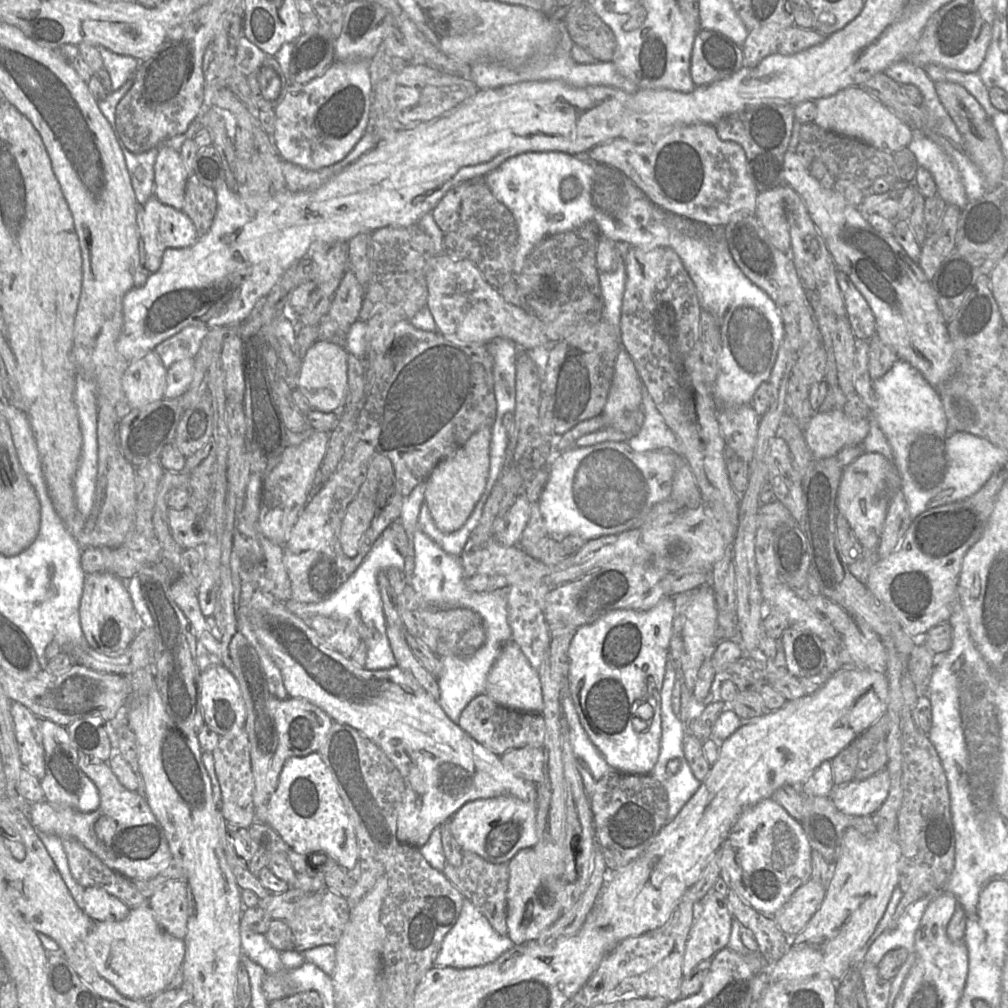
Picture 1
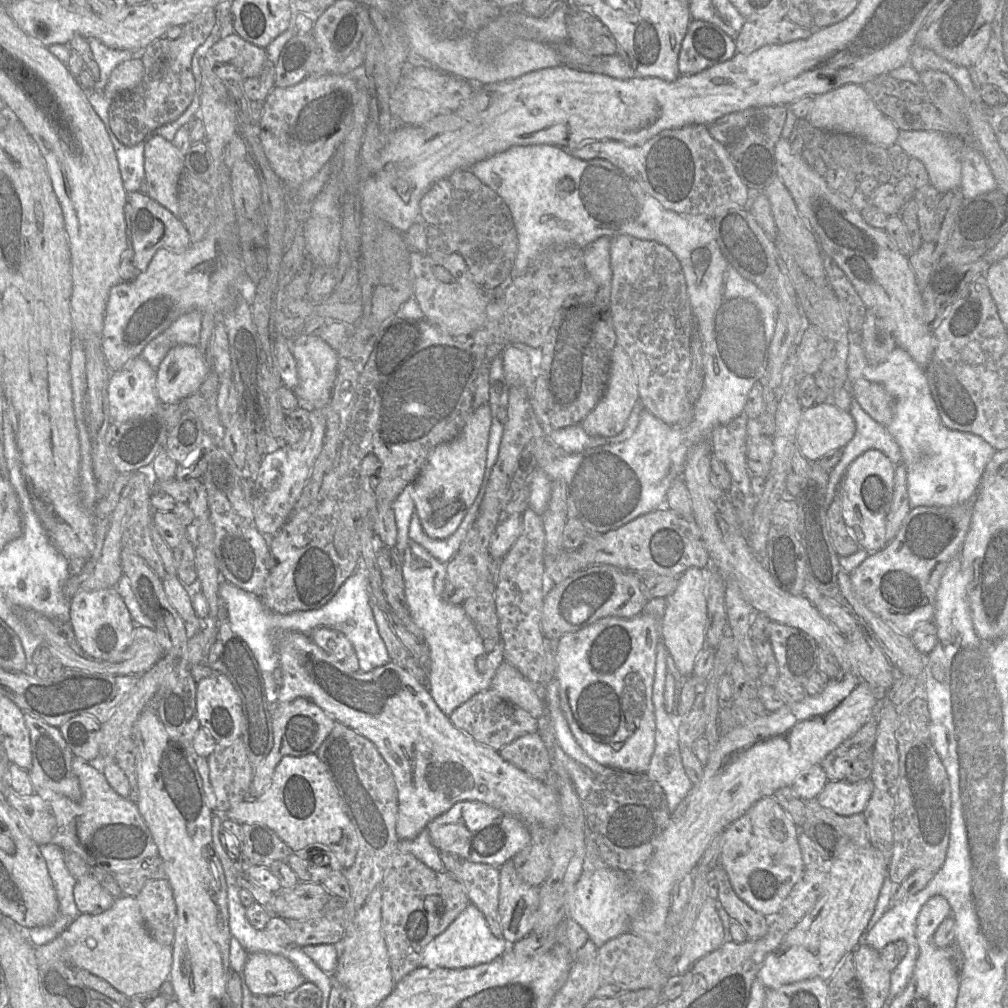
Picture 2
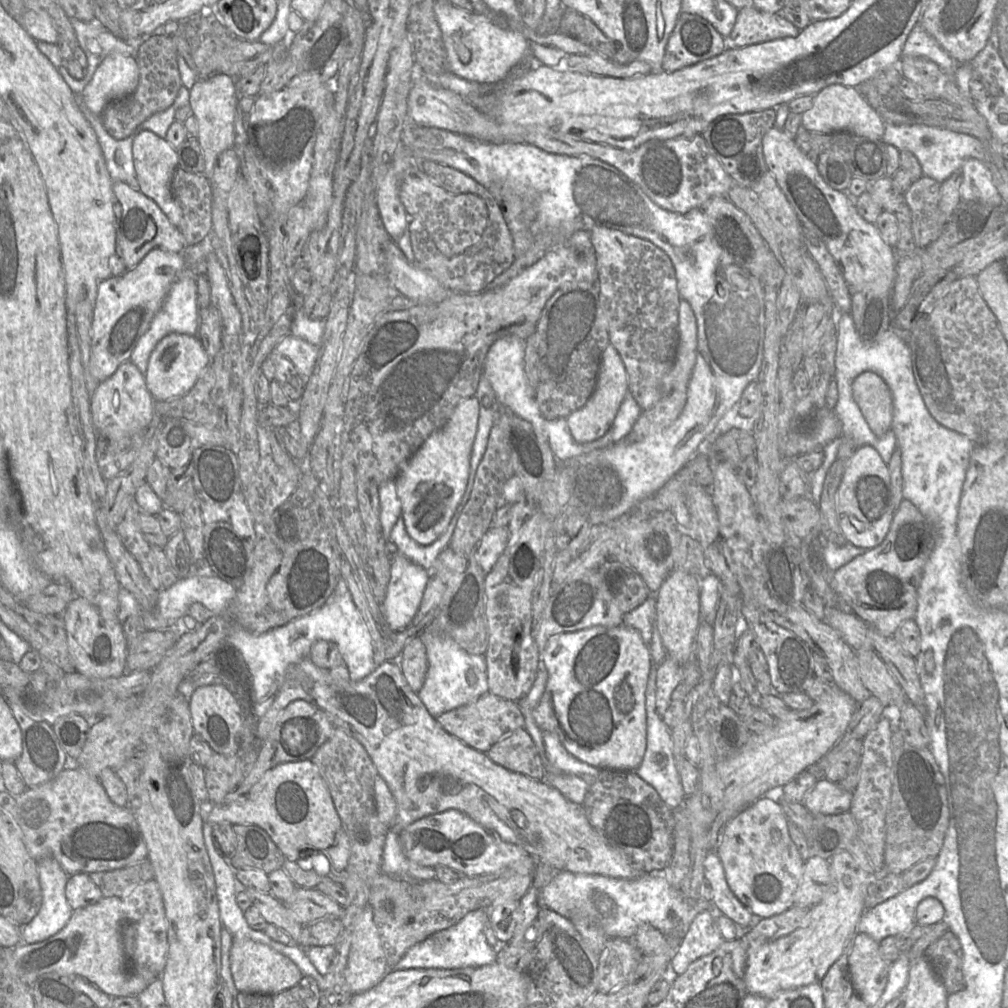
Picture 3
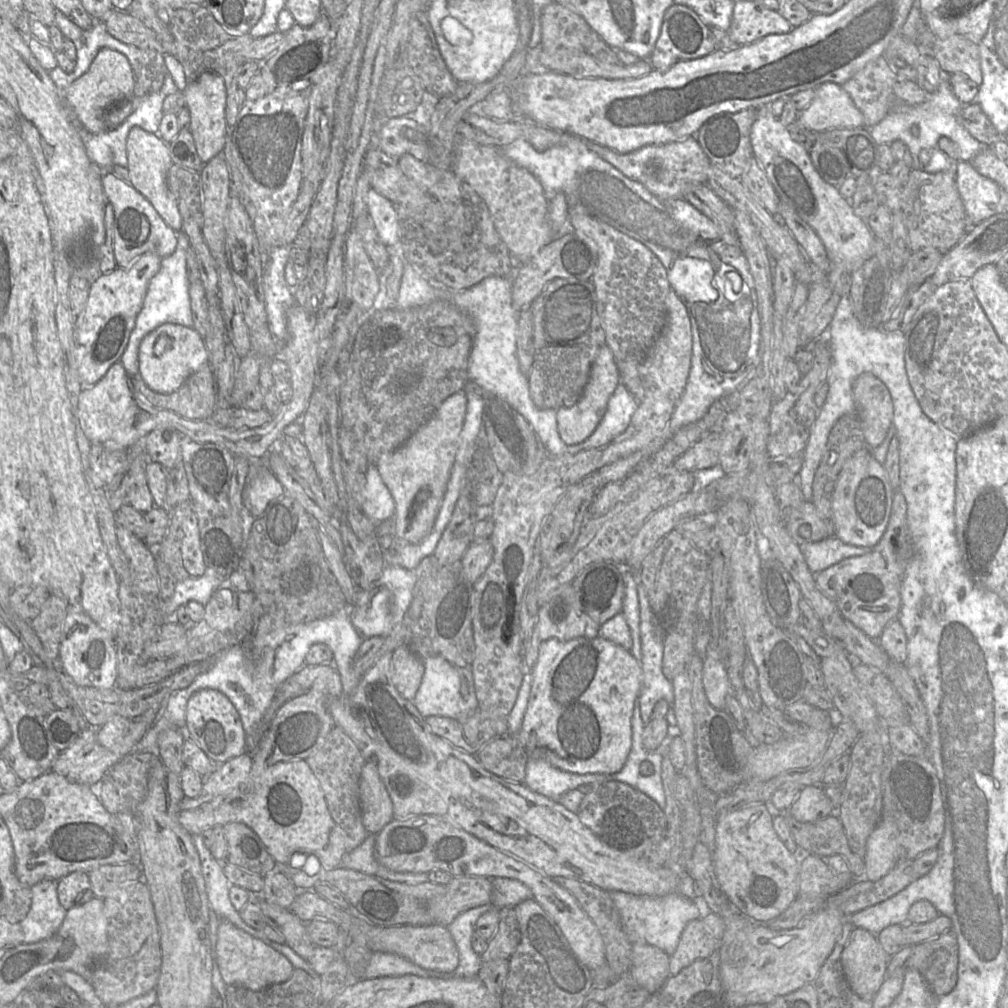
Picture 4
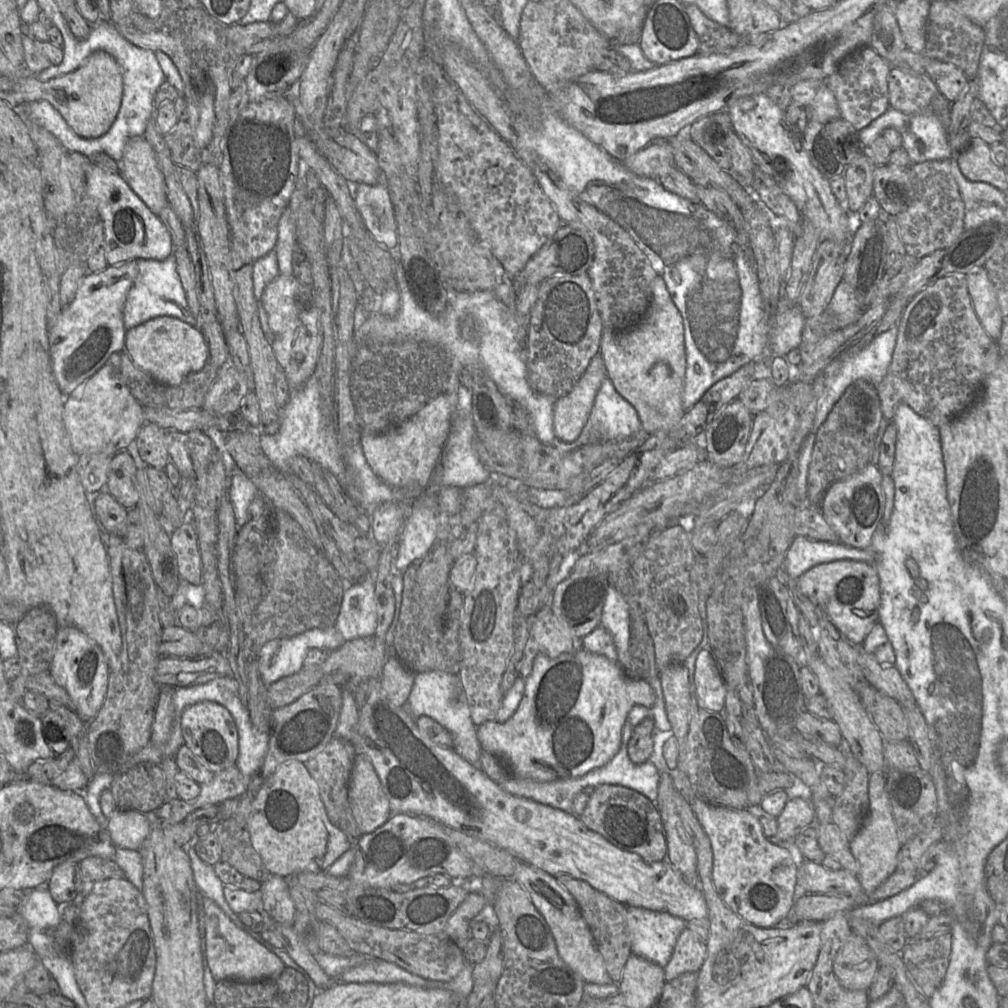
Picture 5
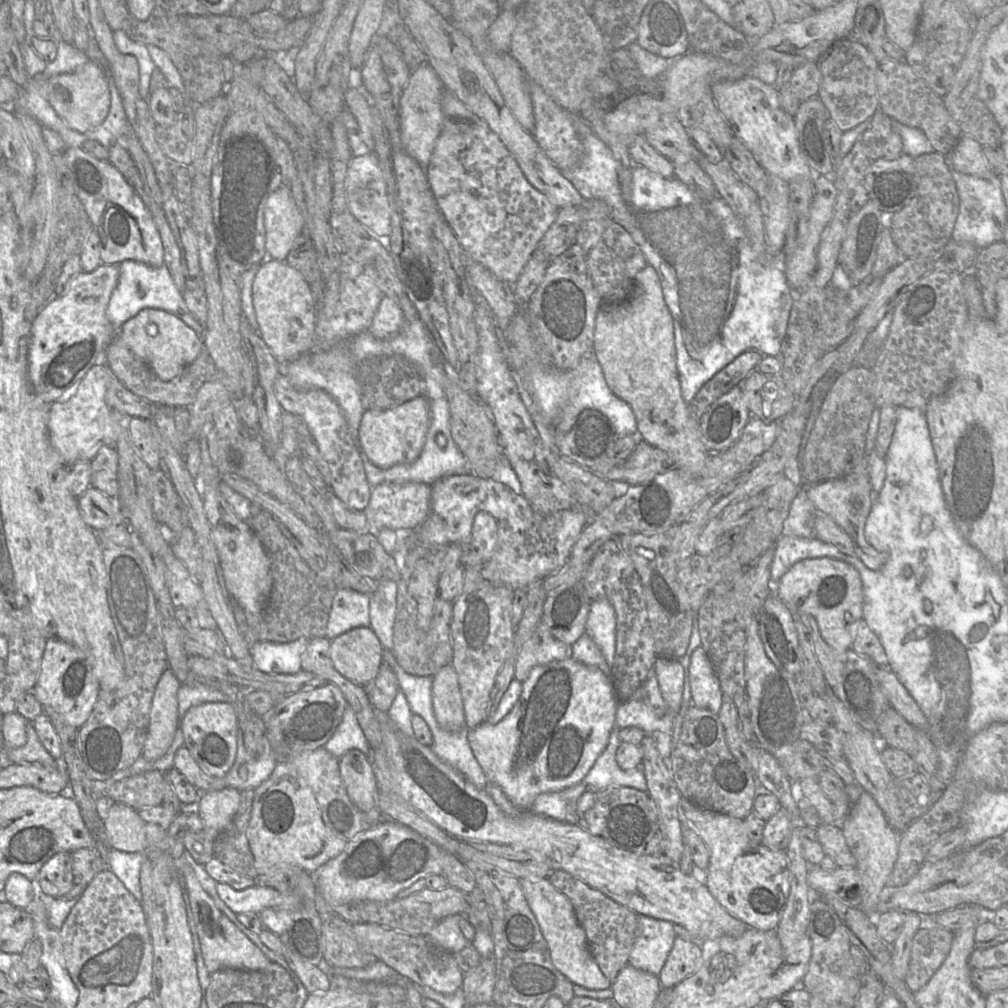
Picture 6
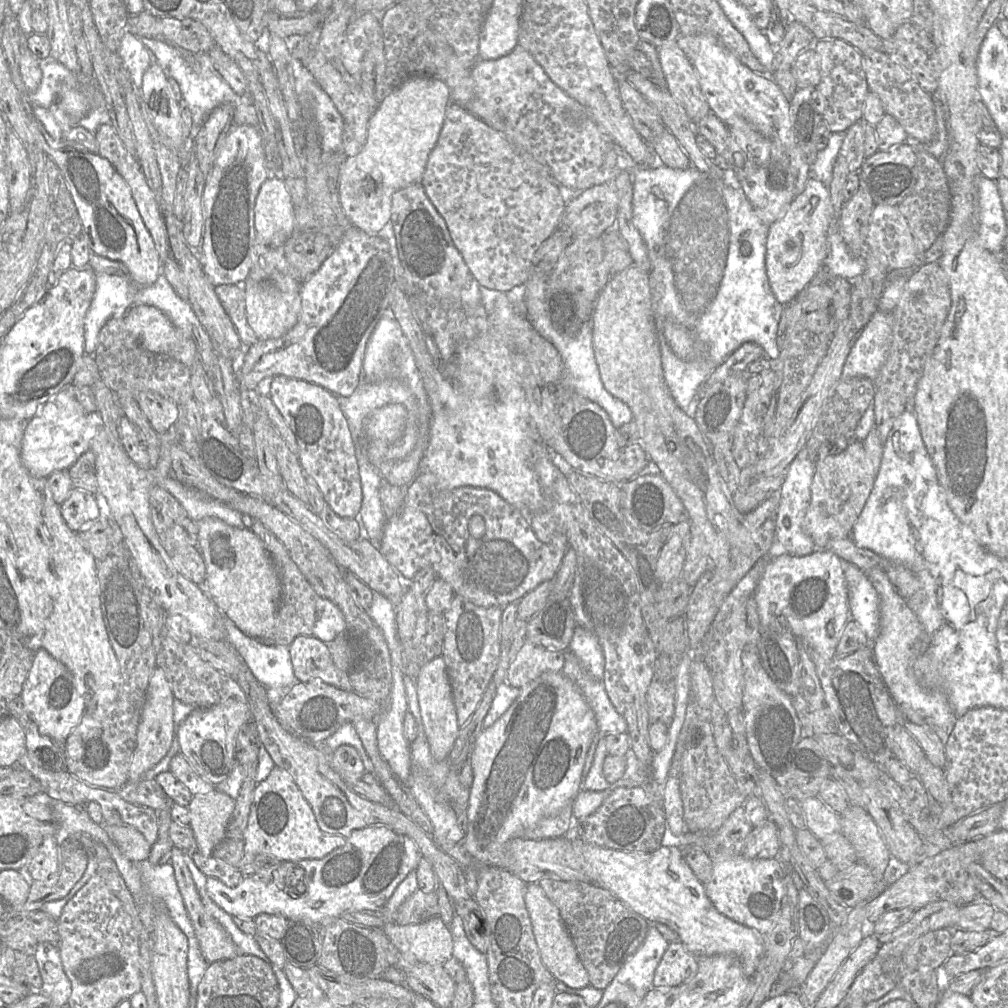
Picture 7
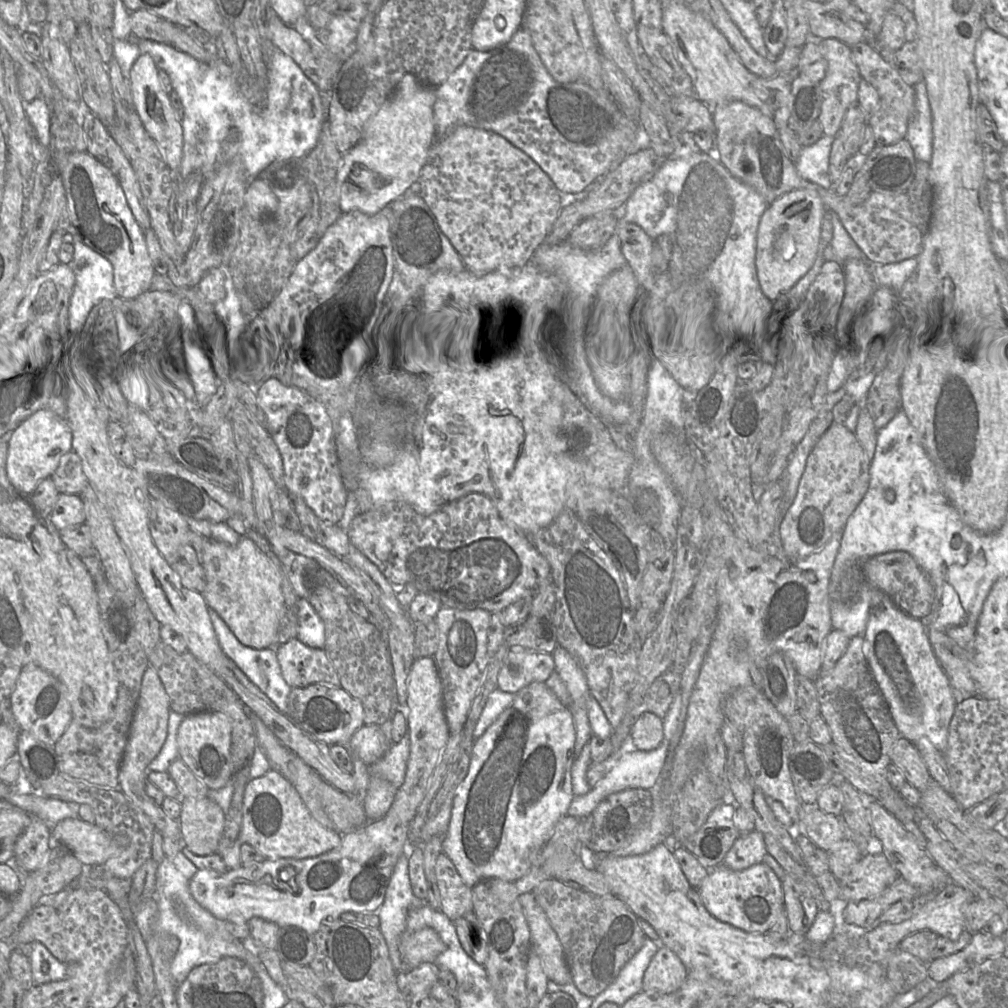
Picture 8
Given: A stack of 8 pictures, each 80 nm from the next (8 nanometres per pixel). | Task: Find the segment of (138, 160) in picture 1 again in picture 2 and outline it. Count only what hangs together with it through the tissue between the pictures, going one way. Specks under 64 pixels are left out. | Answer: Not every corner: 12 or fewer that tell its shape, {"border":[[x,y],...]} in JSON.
{"border":[[106,129],[123,185],[141,191],[144,143],[128,147]]}

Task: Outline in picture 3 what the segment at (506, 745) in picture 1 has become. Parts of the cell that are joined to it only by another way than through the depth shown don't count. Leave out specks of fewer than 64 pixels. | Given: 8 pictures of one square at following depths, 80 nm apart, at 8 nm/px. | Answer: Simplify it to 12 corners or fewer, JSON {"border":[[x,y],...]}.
{"border":[[490,692],[436,719],[481,752],[523,729],[518,702]]}

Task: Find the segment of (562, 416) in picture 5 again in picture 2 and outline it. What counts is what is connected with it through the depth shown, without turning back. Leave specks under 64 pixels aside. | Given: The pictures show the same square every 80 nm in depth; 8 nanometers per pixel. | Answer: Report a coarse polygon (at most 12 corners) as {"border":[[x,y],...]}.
{"border":[[612,352],[605,393],[579,425],[589,435],[615,436],[638,402],[631,359]]}

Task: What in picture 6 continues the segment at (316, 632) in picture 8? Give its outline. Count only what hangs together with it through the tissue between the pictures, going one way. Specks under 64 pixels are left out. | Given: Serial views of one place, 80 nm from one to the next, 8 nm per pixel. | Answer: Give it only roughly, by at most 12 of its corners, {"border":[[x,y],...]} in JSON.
{"border":[[339,589],[325,638],[370,627],[370,595]]}

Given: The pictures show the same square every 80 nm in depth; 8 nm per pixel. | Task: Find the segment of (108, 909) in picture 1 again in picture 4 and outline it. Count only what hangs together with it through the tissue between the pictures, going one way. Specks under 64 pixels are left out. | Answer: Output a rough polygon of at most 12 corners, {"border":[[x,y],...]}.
{"border":[[72,872],[57,882],[66,910],[95,897],[86,872]]}

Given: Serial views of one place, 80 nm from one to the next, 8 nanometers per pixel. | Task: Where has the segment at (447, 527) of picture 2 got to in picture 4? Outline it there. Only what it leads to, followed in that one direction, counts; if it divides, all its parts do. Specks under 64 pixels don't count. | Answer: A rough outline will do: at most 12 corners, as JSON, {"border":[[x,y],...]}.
{"border":[[453,393],[375,466],[396,504],[396,540],[432,531],[458,454]]}

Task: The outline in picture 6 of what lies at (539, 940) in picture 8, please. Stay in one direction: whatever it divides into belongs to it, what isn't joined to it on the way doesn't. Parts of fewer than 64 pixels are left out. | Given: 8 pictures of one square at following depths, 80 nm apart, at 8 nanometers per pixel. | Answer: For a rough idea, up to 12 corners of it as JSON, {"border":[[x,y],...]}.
{"border":[[548,878],[520,883],[556,969],[611,988],[570,900]]}

